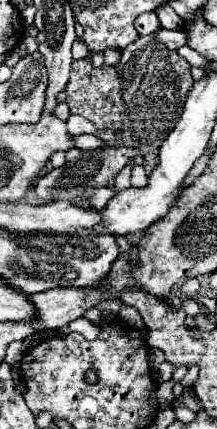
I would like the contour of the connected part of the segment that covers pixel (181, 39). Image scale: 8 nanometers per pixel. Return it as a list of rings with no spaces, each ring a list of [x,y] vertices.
[[[160,28],[155,37],[161,43],[165,43],[169,49],[179,49],[181,45],[185,45],[185,31],[184,30],[167,30]]]

